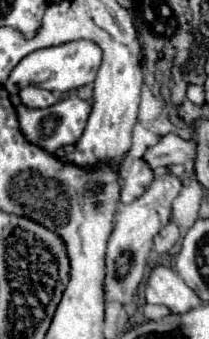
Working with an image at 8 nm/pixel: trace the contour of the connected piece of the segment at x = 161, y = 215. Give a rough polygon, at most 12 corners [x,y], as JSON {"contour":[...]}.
{"contour":[[157,175],[115,217],[105,297],[129,303],[183,189]]}

